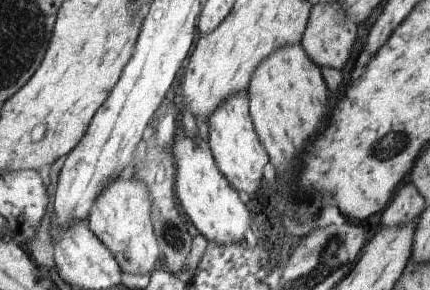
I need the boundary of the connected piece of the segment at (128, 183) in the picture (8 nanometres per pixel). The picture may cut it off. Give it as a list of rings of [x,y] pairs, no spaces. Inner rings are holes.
[[[129,165],[97,197],[88,212],[89,228],[109,248],[122,272],[151,274],[161,266],[161,254],[151,220],[151,197],[148,184],[134,175]]]

